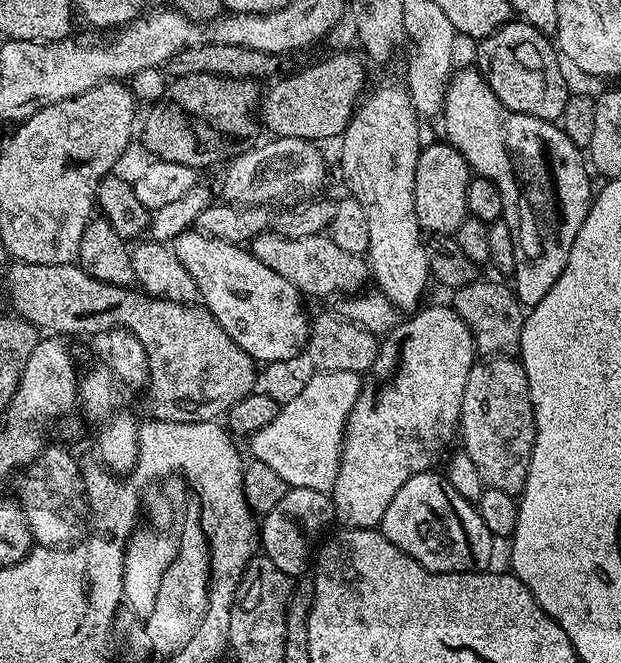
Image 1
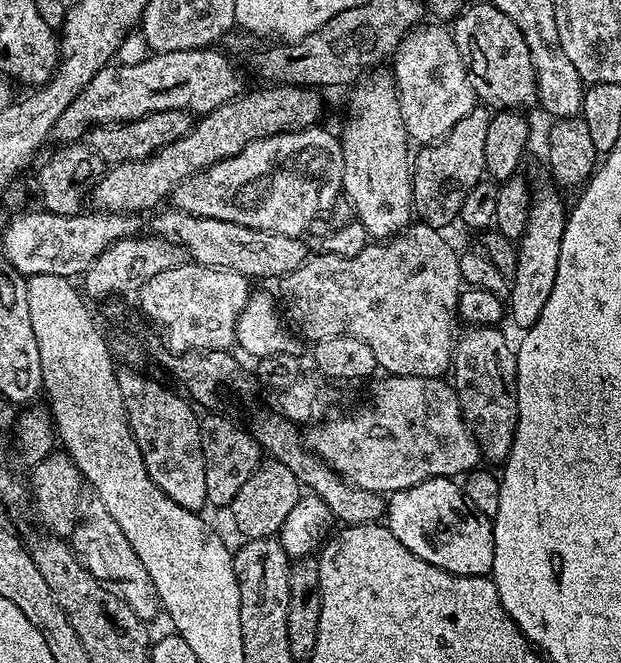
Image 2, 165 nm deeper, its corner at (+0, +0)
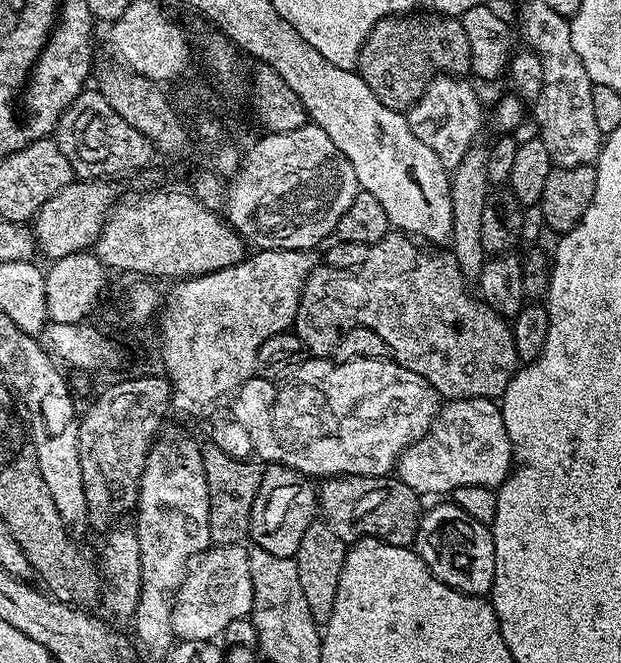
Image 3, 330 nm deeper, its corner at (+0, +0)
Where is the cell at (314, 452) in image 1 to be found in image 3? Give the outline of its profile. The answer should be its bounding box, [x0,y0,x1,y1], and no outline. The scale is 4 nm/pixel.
[394,397,514,497]

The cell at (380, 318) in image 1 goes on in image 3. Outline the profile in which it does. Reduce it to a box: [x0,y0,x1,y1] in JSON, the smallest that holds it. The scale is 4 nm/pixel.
[294,230,520,399]

